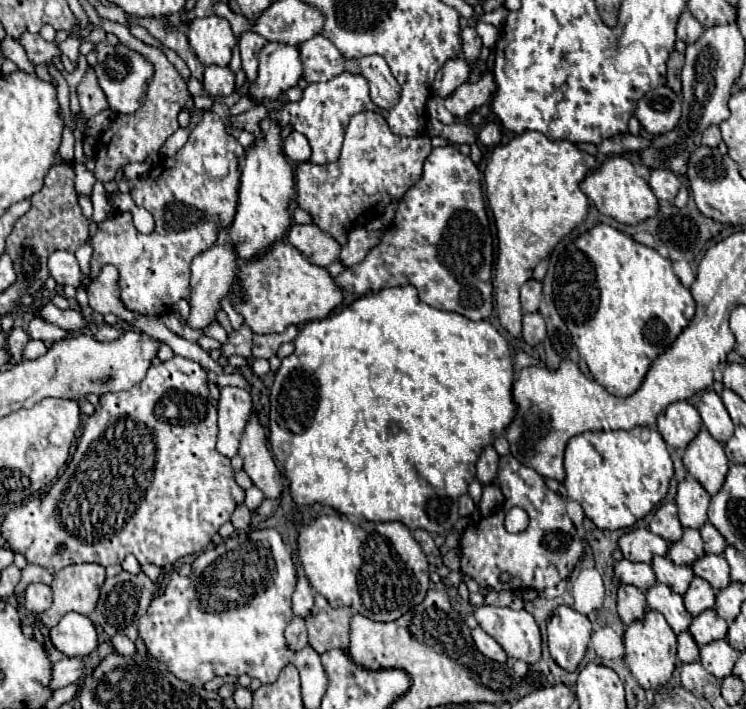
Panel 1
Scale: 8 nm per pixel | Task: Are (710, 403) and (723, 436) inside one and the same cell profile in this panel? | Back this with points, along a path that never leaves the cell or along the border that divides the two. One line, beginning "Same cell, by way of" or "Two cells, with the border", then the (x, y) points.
Same cell, by way of (724, 419)

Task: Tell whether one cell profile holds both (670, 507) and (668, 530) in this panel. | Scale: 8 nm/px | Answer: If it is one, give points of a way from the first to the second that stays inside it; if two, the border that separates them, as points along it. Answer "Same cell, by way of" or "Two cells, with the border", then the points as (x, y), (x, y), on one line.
Same cell, by way of (667, 519)

